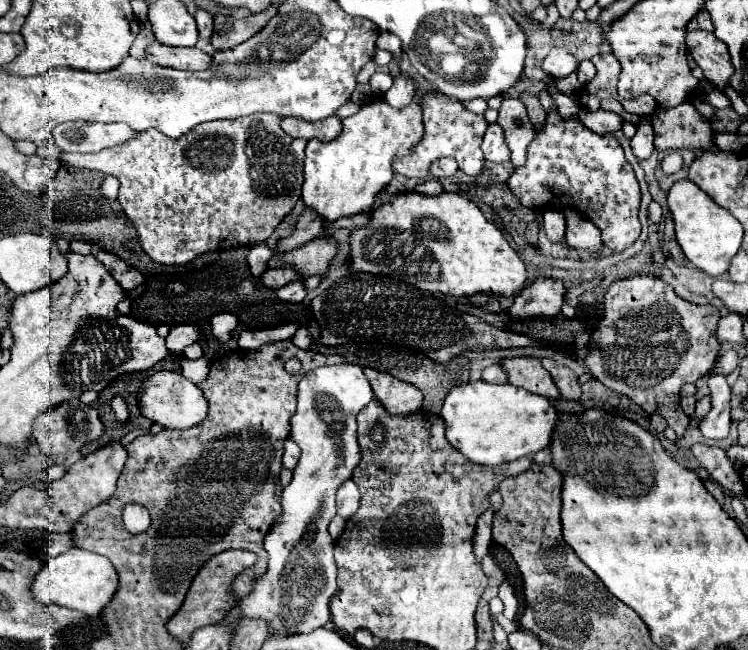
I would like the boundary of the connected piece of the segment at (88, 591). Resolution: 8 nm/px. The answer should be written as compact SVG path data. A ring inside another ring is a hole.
M68 549L66 553L50 559L40 573L34 577L30 591L32 597L42 605L58 605L74 611L82 611L88 617L96 617L106 603L112 599L118 587L118 575L114 565L100 557L98 553L90 553L84 549Z

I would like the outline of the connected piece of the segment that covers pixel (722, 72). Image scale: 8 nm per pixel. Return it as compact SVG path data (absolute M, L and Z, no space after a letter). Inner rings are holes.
M690 31L686 33L686 47L692 53L704 77L716 85L724 87L732 75L732 61L726 45L714 37L710 31Z

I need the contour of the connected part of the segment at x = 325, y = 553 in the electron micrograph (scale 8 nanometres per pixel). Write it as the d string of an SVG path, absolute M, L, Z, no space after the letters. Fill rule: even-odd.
M340 363L330 367L318 367L310 371L298 385L298 409L290 421L292 441L302 449L300 461L294 469L294 477L282 491L282 517L272 525L270 533L264 537L264 549L268 551L268 571L256 581L254 591L242 597L242 617L262 617L270 623L270 633L310 633L312 629L324 627L330 619L330 599L334 597L336 583L336 563L334 563L334 541L328 535L328 523L336 515L336 489L340 483L348 481L354 467L360 463L358 449L358 425L356 415L374 399L372 387L362 373L360 365Z

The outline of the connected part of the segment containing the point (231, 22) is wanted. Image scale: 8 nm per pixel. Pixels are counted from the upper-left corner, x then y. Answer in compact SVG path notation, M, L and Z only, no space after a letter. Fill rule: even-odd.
M272 5L266 11L250 15L246 19L232 19L232 17L226 17L226 15L214 15L214 33L210 37L214 49L230 49L230 47L236 47L236 45L248 41L276 13L278 13L278 7Z

